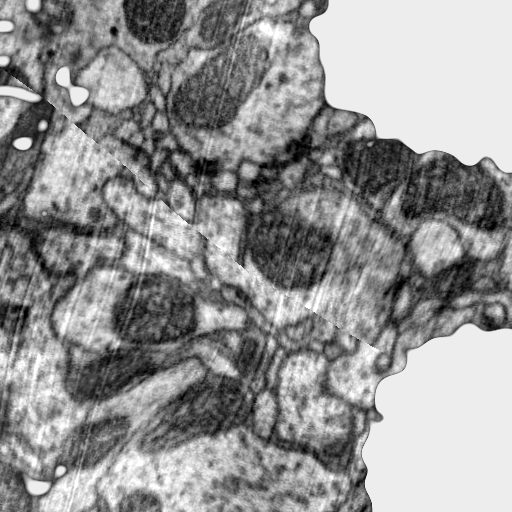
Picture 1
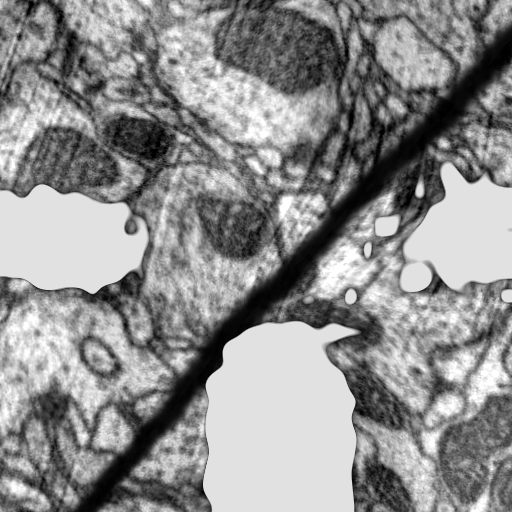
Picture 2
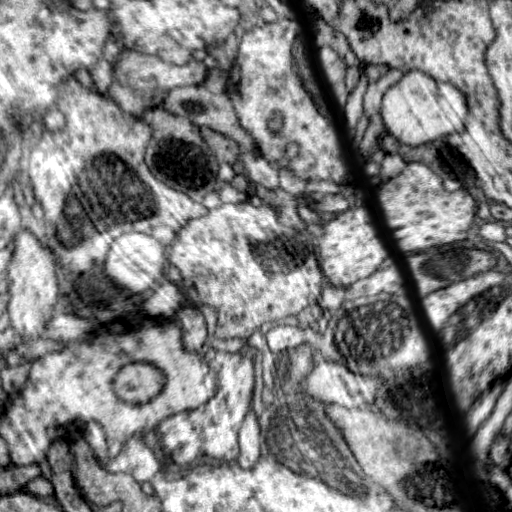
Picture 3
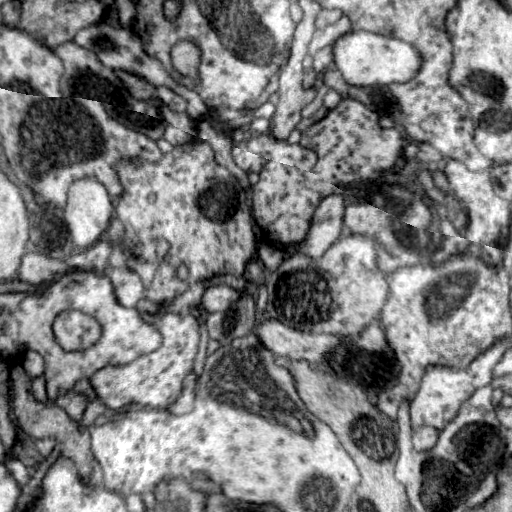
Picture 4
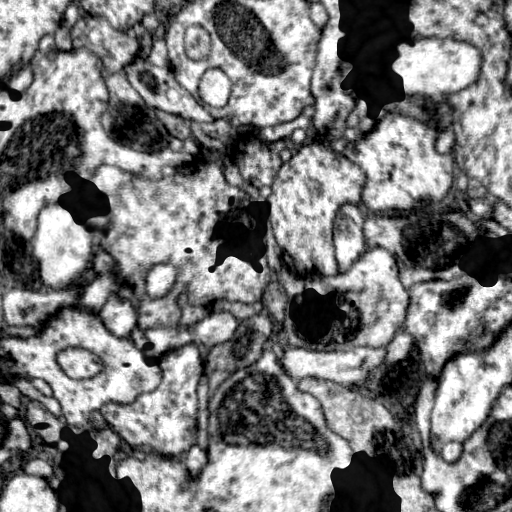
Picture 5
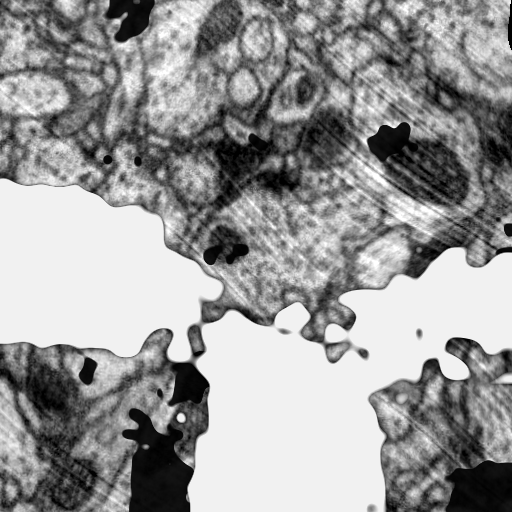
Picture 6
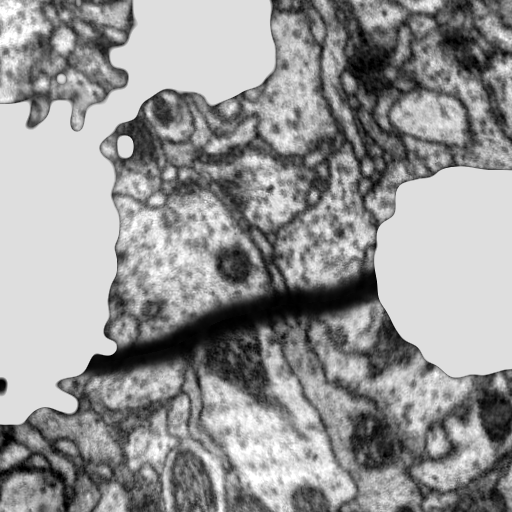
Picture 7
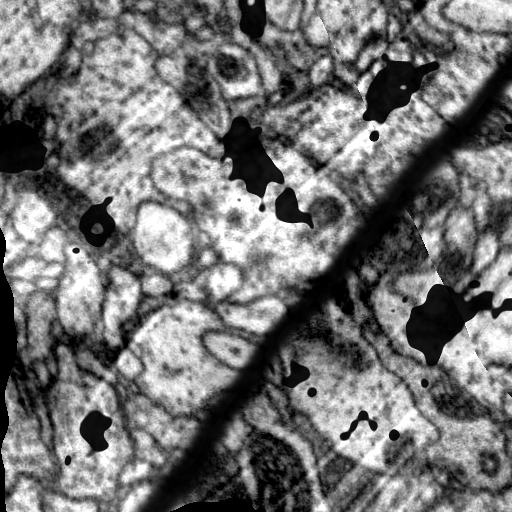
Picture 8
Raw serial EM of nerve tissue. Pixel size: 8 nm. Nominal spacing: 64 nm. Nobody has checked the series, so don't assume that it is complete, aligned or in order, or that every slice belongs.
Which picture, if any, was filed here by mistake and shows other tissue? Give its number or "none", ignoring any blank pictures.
none

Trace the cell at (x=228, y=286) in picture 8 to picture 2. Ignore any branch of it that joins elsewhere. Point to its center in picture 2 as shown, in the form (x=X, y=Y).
(x=139, y=318)

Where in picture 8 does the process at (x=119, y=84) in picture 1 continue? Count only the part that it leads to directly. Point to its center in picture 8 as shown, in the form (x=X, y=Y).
(x=502, y=7)

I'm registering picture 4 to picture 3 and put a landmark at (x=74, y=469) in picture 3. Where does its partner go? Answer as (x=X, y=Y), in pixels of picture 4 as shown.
(x=13, y=398)

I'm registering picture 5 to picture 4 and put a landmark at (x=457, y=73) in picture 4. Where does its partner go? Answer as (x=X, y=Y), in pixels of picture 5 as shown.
(x=510, y=74)

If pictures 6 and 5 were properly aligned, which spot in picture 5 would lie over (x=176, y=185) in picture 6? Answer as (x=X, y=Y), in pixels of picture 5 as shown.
(x=276, y=165)

